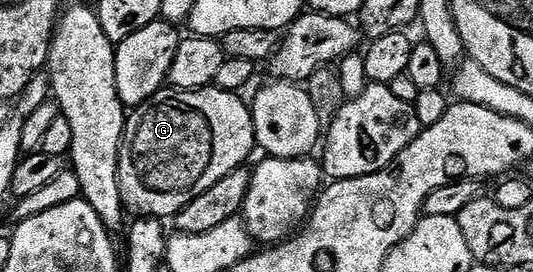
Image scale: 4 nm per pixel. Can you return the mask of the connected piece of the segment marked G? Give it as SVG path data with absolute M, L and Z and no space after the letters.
M217 87L204 89L163 88L150 101L133 106L129 110L122 136L120 159L118 160L118 182L120 199L142 219L173 218L192 199L204 195L224 175L233 169L245 166L250 152L255 152L254 115L249 104L241 101L238 93L229 93Z

